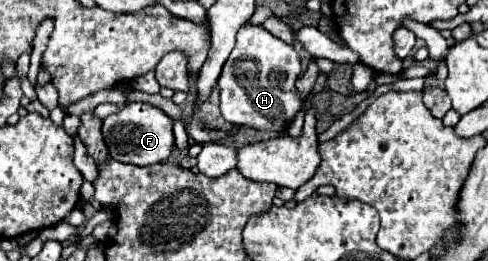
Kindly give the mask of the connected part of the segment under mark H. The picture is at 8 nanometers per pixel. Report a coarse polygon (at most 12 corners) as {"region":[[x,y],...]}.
{"region":[[243,26],[219,78],[223,118],[283,132],[301,60]]}

